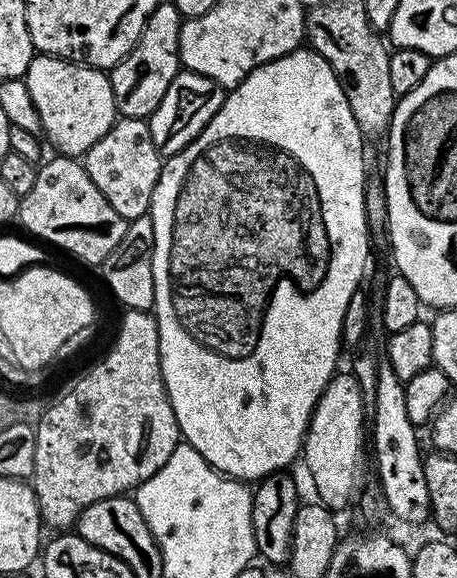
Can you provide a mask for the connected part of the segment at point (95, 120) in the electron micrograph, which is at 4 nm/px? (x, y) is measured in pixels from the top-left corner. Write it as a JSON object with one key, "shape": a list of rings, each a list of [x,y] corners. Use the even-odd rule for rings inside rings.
{"shape":[[[37,54],[27,66],[23,79],[41,119],[44,139],[49,139],[62,156],[84,157],[85,152],[91,150],[91,146],[95,146],[95,142],[99,142],[118,119],[111,82],[100,68],[62,60],[60,56]]]}

